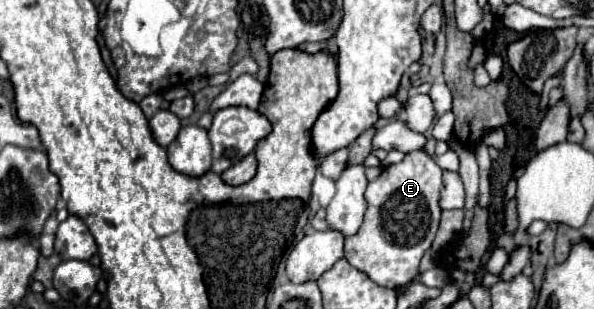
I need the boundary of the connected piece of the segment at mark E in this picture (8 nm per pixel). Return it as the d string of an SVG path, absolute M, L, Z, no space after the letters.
M422 150L408 152L402 162L386 166L374 182L368 182L368 188L366 188L368 210L364 214L364 224L360 226L358 234L346 238L344 258L358 270L366 272L378 286L400 288L400 286L412 282L418 274L420 260L422 260L424 252L430 250L436 230L438 230L440 188L442 188L442 168Z

